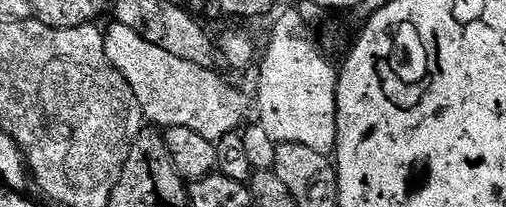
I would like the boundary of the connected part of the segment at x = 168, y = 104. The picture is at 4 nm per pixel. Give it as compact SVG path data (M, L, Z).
M116 23L110 26L104 30L107 59L131 85L146 122L165 129L188 127L214 143L223 139L223 135L242 128L246 120L245 97L231 82L224 81L217 69L199 67L195 63L187 63L187 59L178 59L176 55L163 51L163 47L147 43L147 39L131 31L131 27Z

